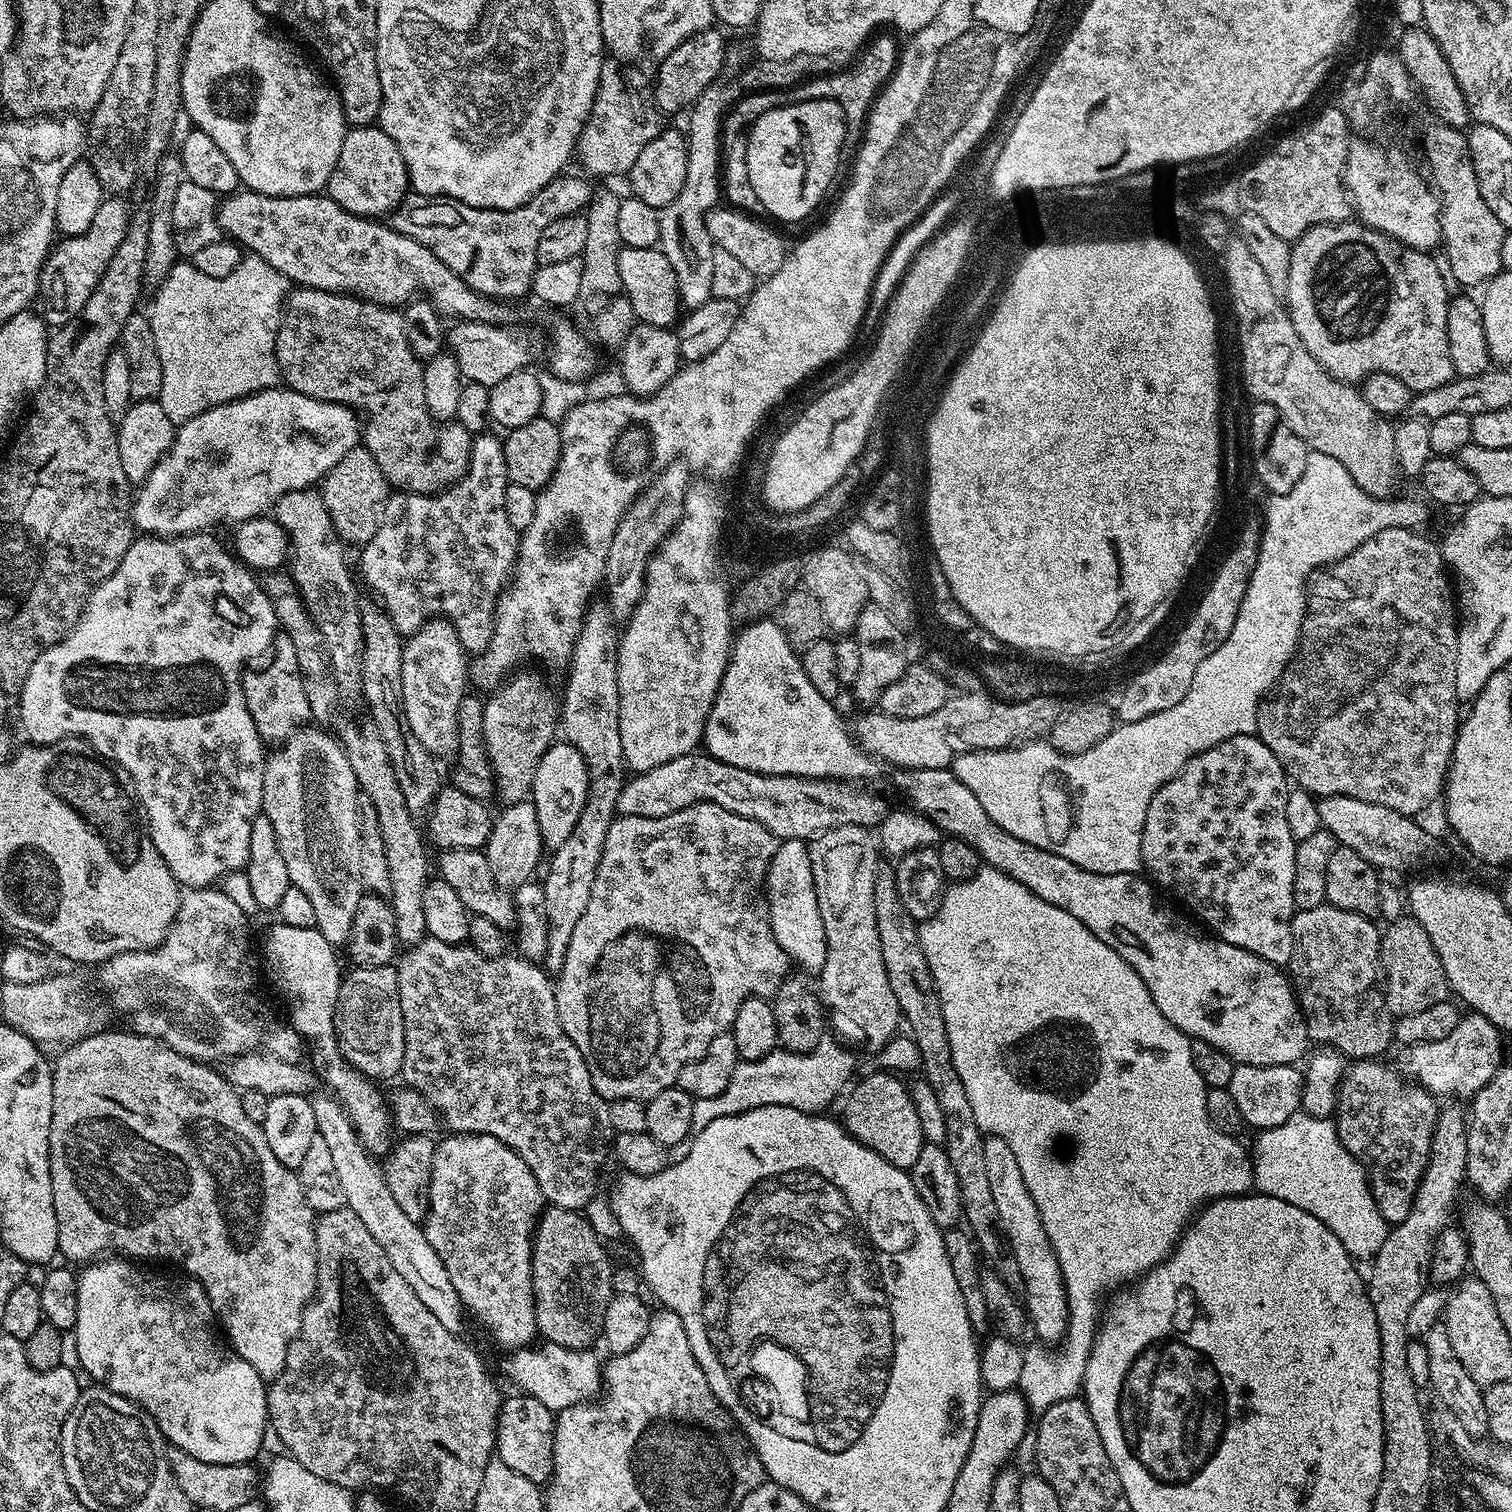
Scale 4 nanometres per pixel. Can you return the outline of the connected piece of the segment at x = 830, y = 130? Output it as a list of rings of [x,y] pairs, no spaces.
[[[833,100],[798,102],[762,114],[749,128],[746,166],[765,213],[776,220],[804,220],[828,192],[844,148],[844,111]]]

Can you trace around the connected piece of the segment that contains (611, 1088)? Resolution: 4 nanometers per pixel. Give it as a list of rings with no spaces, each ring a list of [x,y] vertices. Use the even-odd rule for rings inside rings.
[[[695,804],[686,810],[666,814],[666,818],[617,815],[612,821],[606,834],[606,842],[602,846],[598,874],[594,874],[590,902],[586,902],[586,910],[582,918],[578,918],[578,926],[574,926],[574,934],[570,934],[570,946],[566,946],[566,958],[554,984],[556,1009],[562,1022],[562,1030],[568,1035],[570,1042],[578,1046],[586,1062],[586,1070],[590,1070],[594,1090],[602,1099],[611,1102],[634,1098],[647,1102],[654,1098],[654,1094],[662,1094],[662,1090],[673,1087],[682,1066],[702,1058],[702,1054],[706,1054],[706,1046],[710,1046],[714,1038],[731,1029],[742,1002],[746,1002],[751,996],[775,997],[785,980],[789,979],[790,961],[774,938],[766,895],[768,867],[776,853],[777,843],[776,837],[770,830],[766,830],[766,826],[750,818],[742,818],[742,814],[722,810],[722,806],[717,804]]]

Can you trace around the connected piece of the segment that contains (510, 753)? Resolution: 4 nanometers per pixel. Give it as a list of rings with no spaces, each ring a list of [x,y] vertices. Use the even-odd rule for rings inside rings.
[[[520,670],[508,677],[484,700],[482,734],[488,761],[492,767],[494,792],[501,805],[529,799],[534,774],[542,754],[552,747],[558,732],[558,700],[552,697],[548,684],[536,672]]]

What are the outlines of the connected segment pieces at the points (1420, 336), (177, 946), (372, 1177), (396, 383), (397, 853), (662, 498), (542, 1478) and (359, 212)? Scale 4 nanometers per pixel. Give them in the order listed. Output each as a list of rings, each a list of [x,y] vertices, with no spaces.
[[[1359,222],[1319,224],[1303,232],[1292,244],[1290,278],[1283,293],[1302,346],[1335,380],[1360,382],[1374,372],[1385,372],[1402,378],[1415,394],[1434,390],[1453,379],[1450,342],[1446,338],[1449,281],[1432,258]]]
[[[213,886],[185,891],[176,921],[157,948],[120,954],[99,965],[100,984],[108,991],[107,999],[113,1009],[128,1015],[131,1031],[160,1040],[167,1048],[201,1064],[212,1066],[217,1063],[215,1060],[227,1062],[241,1052],[261,1046],[286,1062],[301,1063],[306,1045],[300,1035],[287,1023],[271,1024],[267,1020],[268,1008],[260,993],[261,973],[257,957],[256,960],[252,957],[252,940],[248,937],[248,916],[234,897],[218,889]]]
[[[323,1095],[311,1097],[316,1135],[326,1141],[330,1150],[346,1207],[358,1214],[359,1220],[374,1237],[374,1242],[378,1242],[378,1246],[386,1250],[390,1266],[394,1266],[394,1270],[398,1270],[398,1274],[402,1274],[402,1278],[410,1282],[410,1287],[414,1289],[414,1294],[418,1294],[418,1298],[422,1298],[426,1310],[430,1310],[430,1314],[434,1314],[434,1318],[438,1318],[438,1322],[442,1322],[446,1330],[459,1333],[460,1323],[466,1320],[466,1316],[462,1311],[458,1290],[454,1290],[454,1282],[450,1282],[450,1274],[446,1274],[446,1268],[442,1266],[442,1260],[438,1258],[434,1246],[426,1242],[423,1227],[417,1221],[406,1218],[406,1214],[394,1199],[394,1194],[390,1194],[381,1165],[364,1151],[347,1110],[335,1096]]]
[[[293,287],[284,302],[284,316],[280,319],[280,329],[276,335],[276,361],[280,367],[283,383],[293,392],[301,392],[310,398],[318,398],[326,402],[344,404],[347,408],[359,410],[363,416],[362,444],[370,454],[374,454],[374,460],[378,462],[378,468],[388,479],[393,489],[401,492],[420,492],[423,496],[431,496],[444,491],[452,484],[457,484],[468,472],[470,456],[472,454],[473,433],[468,432],[465,426],[457,422],[437,423],[428,413],[425,391],[423,390],[423,374],[425,365],[410,350],[410,342],[406,342],[406,326],[404,317],[395,307],[375,304],[373,300],[361,300],[358,296],[350,296],[342,292],[327,292],[317,288]]]
[[[366,724],[361,732],[352,736],[352,746],[345,747],[350,766],[356,775],[356,787],[370,802],[374,802],[374,810],[378,810],[378,826],[382,829],[382,846],[386,846],[386,866],[390,866],[390,903],[394,910],[396,923],[396,939],[401,945],[411,946],[426,936],[426,913],[422,910],[422,894],[428,885],[428,854],[426,852],[425,835],[416,829],[417,819],[406,810],[406,800],[402,798],[402,789],[398,786],[398,777],[394,774],[390,754],[386,754],[386,742],[378,734],[375,727]]]
[[[680,462],[666,465],[658,475],[652,477],[648,487],[633,500],[628,513],[620,520],[618,530],[610,542],[603,583],[603,587],[608,588],[606,603],[613,620],[617,622],[626,622],[632,617],[644,593],[648,562],[684,513],[684,493],[690,484],[687,470]]]
[[[515,1394],[505,1395],[500,1401],[500,1413],[496,1416],[496,1447],[495,1455],[514,1474],[522,1474],[522,1478],[530,1478],[530,1482],[544,1486],[552,1479],[554,1466],[554,1430],[556,1417],[553,1412],[538,1398]]]
[[[378,126],[349,127],[344,133],[342,150],[338,162],[334,162],[326,192],[338,206],[356,216],[387,217],[410,192],[402,150],[398,150],[394,138]]]

